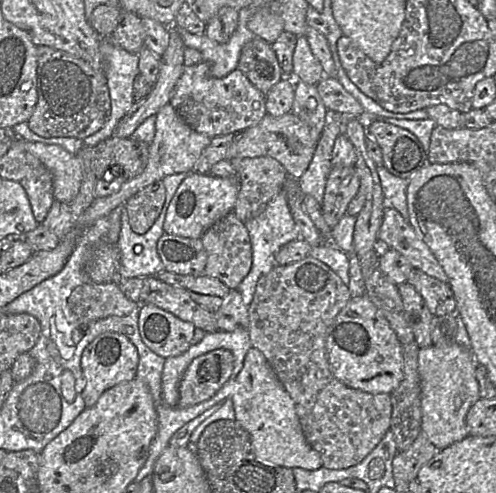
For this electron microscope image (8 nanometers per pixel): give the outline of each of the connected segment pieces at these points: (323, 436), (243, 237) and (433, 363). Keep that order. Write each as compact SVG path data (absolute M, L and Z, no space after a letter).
M309 255L297 262L275 265L258 281L253 300L248 306L252 347L263 353L293 399L304 436L311 447L319 452L322 466L333 470L359 464L390 429L392 415L391 394L371 394L347 387L334 377L330 368L326 350L328 329L350 298L349 288L342 279L326 264Z
M232 211L210 227L201 237L207 255L203 274L219 279L230 290L237 289L252 267L252 245L245 224Z
M454 341L419 349L418 373L421 388L421 431L438 449L442 450L468 436L466 415L479 399L476 379L477 362L469 347Z

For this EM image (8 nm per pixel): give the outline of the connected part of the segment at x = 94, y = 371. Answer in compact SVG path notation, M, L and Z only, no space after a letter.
M104 332L96 337L83 351L81 367L86 379L82 396L86 408L90 408L108 389L136 377L139 354L127 335L118 332Z

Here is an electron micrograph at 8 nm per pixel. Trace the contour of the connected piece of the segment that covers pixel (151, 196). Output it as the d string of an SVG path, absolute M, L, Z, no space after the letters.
M157 181L134 194L125 203L128 222L137 234L147 232L159 217L165 203L166 189Z

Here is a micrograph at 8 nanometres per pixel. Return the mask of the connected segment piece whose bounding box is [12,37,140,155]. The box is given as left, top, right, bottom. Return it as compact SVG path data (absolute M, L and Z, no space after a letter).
M102 37L102 40L99 45L99 52L103 61L103 71L107 78L107 84L109 87L109 94L111 99L111 113L105 125L96 133L84 139L74 137L44 138L34 133L29 128L27 122L22 122L16 124L12 128L17 136L20 135L23 140L29 142L58 145L64 148L69 153L77 155L83 146L95 146L98 143L114 135L114 131L118 122L135 103L135 100L133 98L133 81L135 77L140 74L138 69L139 55L137 52L128 52L113 45L110 41L107 40L107 37Z

